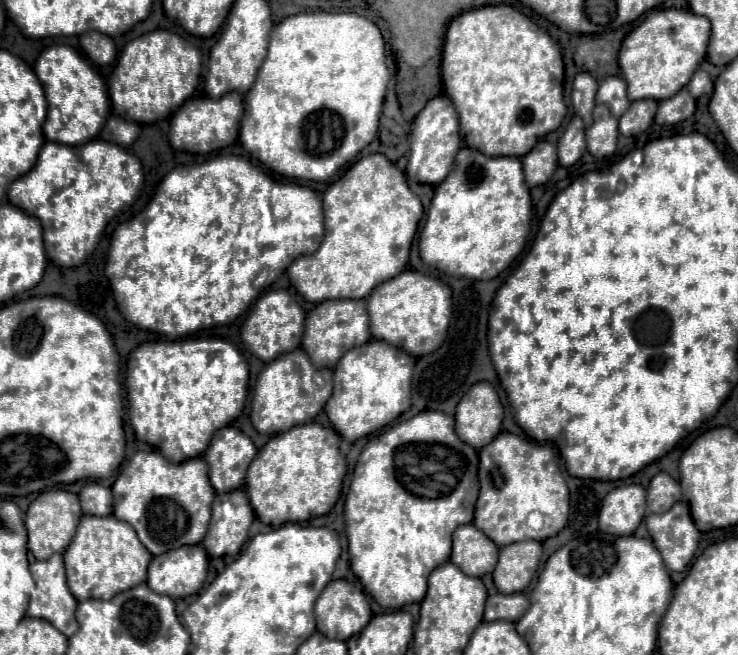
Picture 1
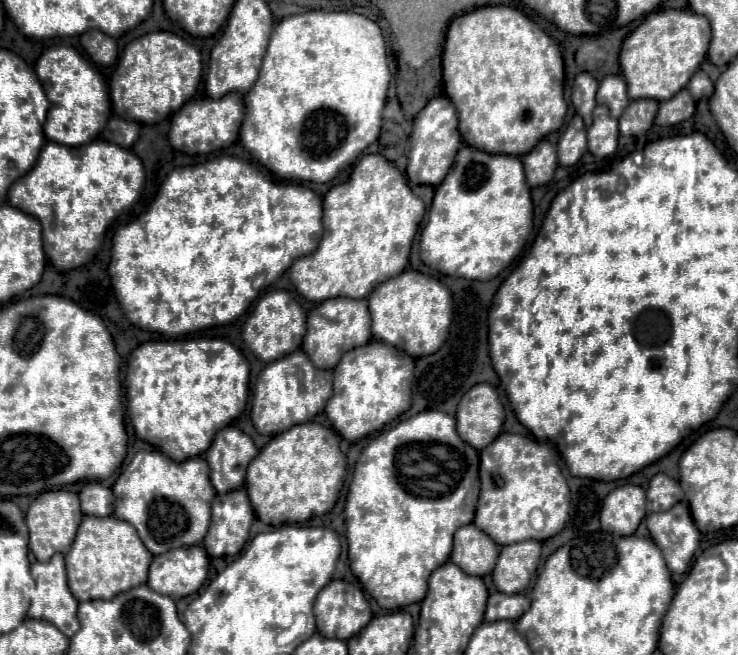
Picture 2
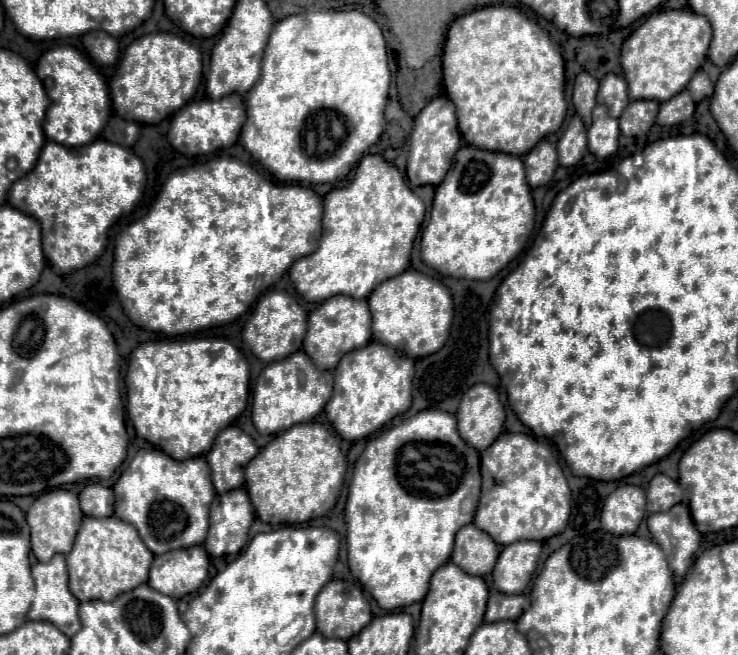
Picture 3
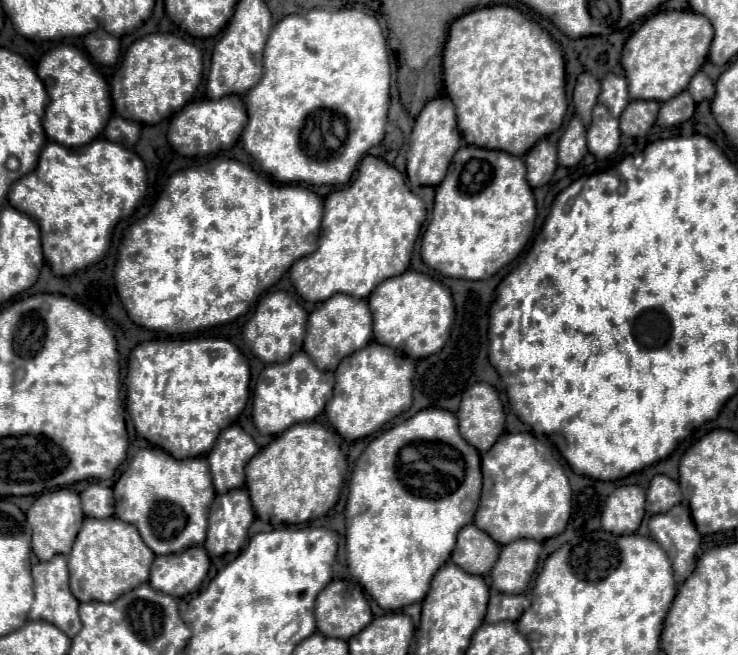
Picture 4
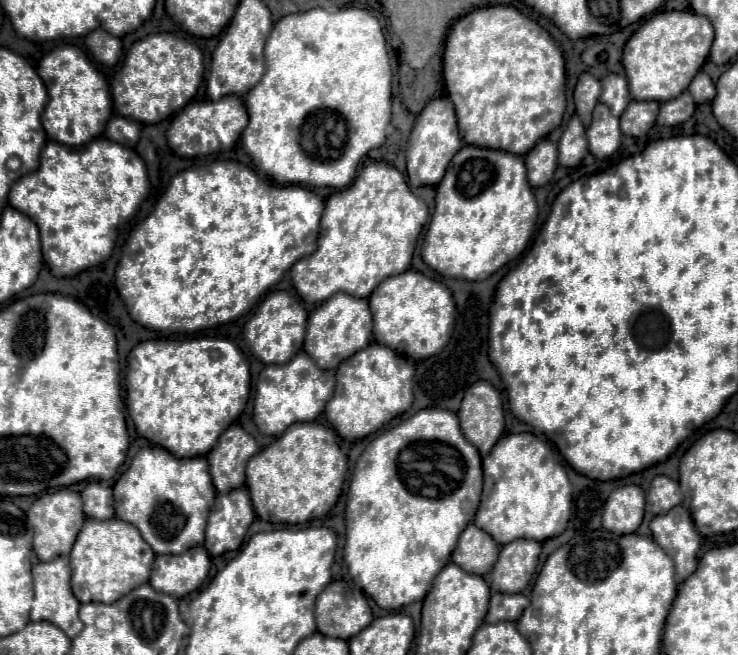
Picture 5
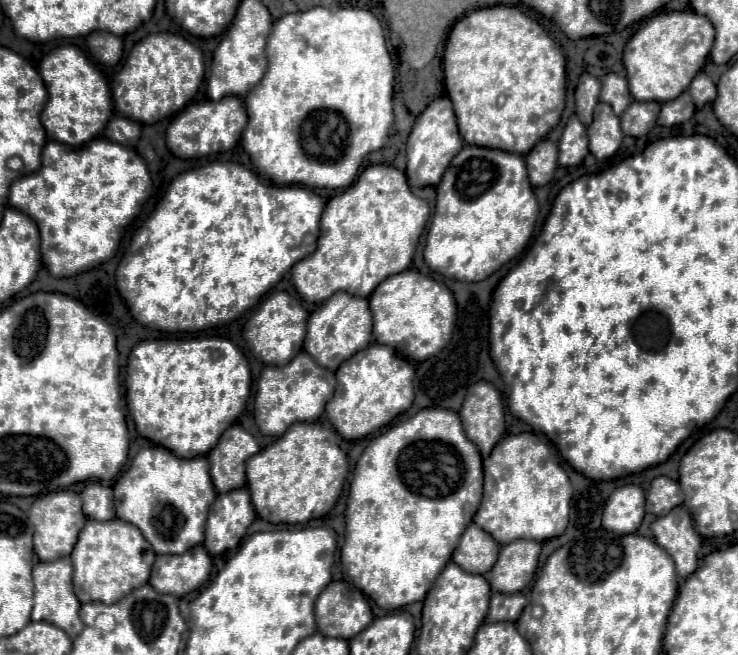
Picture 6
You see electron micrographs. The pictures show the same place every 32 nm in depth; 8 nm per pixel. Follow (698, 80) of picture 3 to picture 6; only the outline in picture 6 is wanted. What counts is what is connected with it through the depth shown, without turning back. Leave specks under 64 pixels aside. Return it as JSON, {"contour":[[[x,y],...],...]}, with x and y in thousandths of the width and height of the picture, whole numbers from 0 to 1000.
{"contour":[[[949,110],[949,113],[943,113],[943,119],[938,122],[932,140],[935,140],[935,147],[940,150],[943,162],[954,162],[954,159],[959,159],[959,156],[965,156],[965,153],[970,150],[970,128],[962,122],[959,113]]]}

